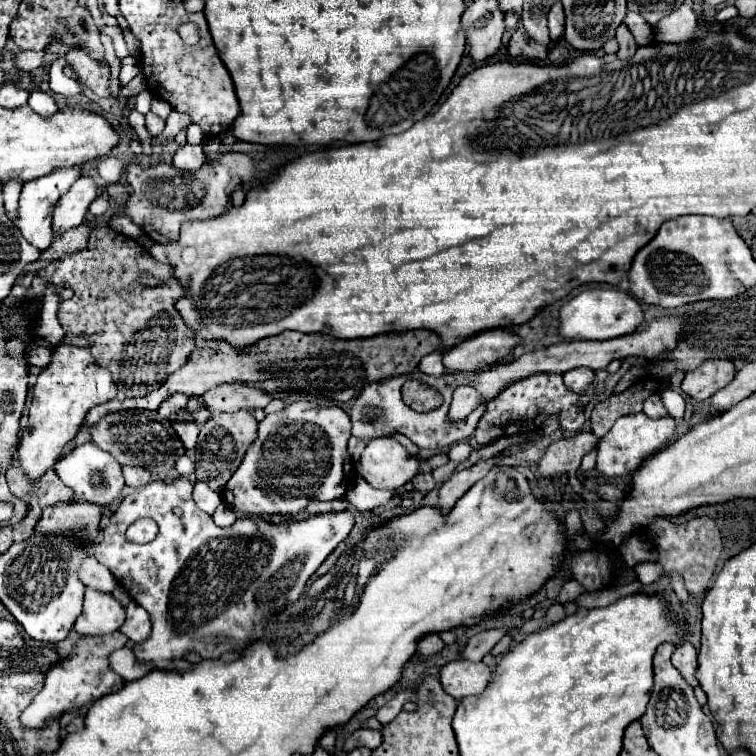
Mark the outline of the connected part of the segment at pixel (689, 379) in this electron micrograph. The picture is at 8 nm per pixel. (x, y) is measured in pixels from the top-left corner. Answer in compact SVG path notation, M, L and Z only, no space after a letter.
M709 359L703 365L699 365L693 371L685 373L685 379L681 383L681 389L697 399L709 399L715 391L723 389L735 375L735 367L729 359Z

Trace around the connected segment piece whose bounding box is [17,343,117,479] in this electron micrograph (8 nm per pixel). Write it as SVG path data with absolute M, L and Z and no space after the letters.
M65 343L57 345L53 349L51 363L39 373L33 387L29 425L17 449L17 461L29 479L37 479L41 473L53 467L73 439L73 433L77 433L87 411L95 405L115 399L115 395L117 385L111 381L111 373L93 361L93 355L87 347L73 347Z

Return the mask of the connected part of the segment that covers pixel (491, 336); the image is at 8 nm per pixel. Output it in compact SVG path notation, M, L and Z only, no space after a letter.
M503 329L481 331L467 337L443 355L443 365L449 371L483 371L497 363L517 345L517 335Z

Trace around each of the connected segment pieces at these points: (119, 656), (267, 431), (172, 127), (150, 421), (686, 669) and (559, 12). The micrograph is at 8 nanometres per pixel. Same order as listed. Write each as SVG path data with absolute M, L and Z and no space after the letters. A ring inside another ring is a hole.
M127 647L113 651L109 662L111 669L117 671L125 681L135 681L151 671L151 664L137 661L132 649Z
M297 401L267 415L259 421L257 439L225 485L223 501L243 515L297 515L315 499L341 499L355 473L347 453L349 437L349 415L337 405L311 407L311 403ZM253 473L257 473L257 485L261 487L253 485Z
M171 111L171 115L167 117L167 125L165 125L163 133L161 133L161 135L157 135L157 137L153 137L153 141L155 141L155 143L165 143L167 139L173 139L179 131L187 129L189 125L191 125L189 115L179 113L179 111Z
M129 409L107 413L99 425L93 427L93 443L109 451L121 465L141 465L151 473L169 473L175 467L175 461L185 455L185 445L177 437L169 419L161 417L157 411Z
M689 641L681 643L673 651L671 663L679 669L679 673L685 677L685 681L691 687L697 687L697 677L695 677L695 673L697 673L697 651L695 651L695 647Z
M557 1L557 3L553 3L553 7L549 11L549 35L551 35L553 43L557 43L563 37L563 25L565 25L563 7L561 7L561 1Z

